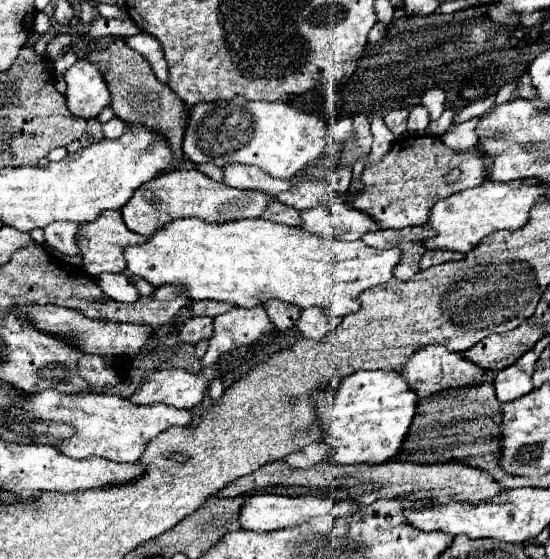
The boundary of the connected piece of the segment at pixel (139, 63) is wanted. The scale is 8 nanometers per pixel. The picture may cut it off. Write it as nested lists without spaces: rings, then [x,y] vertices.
[[[115,38],[105,50],[95,50],[87,56],[89,60],[95,60],[103,72],[103,78],[111,90],[111,106],[115,110],[115,116],[119,116],[125,122],[143,122],[147,126],[159,128],[169,138],[169,144],[175,150],[175,162],[171,162],[167,170],[177,168],[177,164],[183,160],[181,142],[183,142],[183,126],[187,122],[183,100],[177,98],[175,92],[169,90],[169,86],[161,84],[155,78],[149,62],[139,52],[129,48],[123,38]]]

